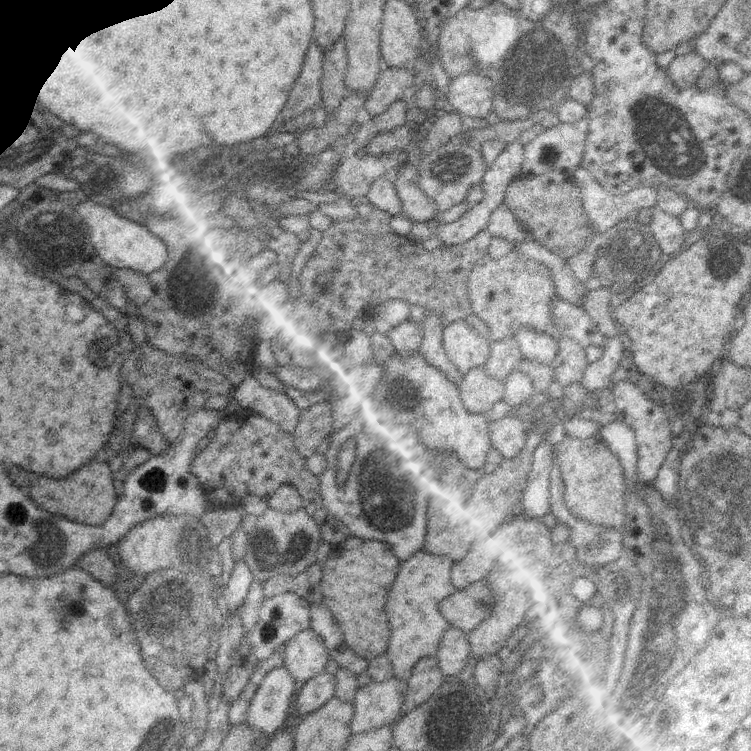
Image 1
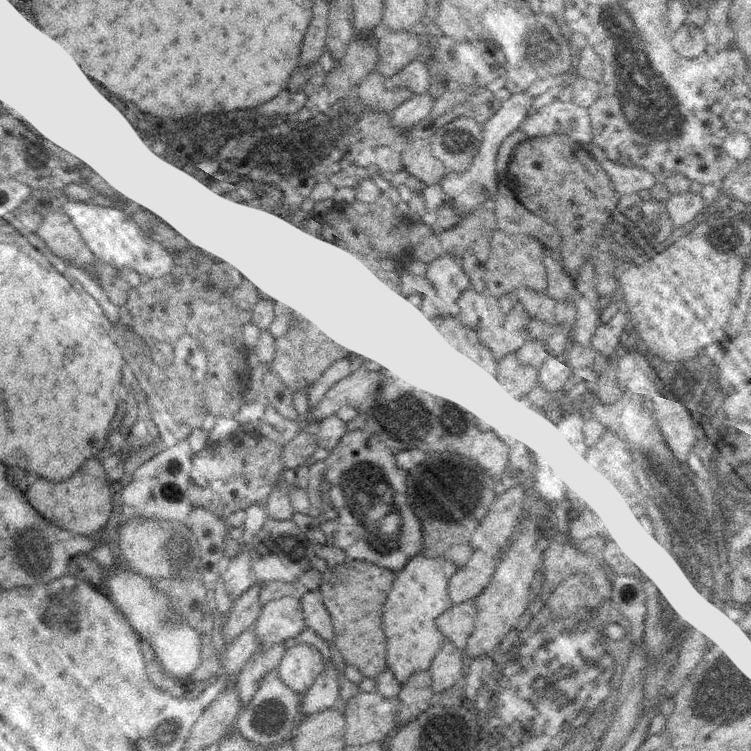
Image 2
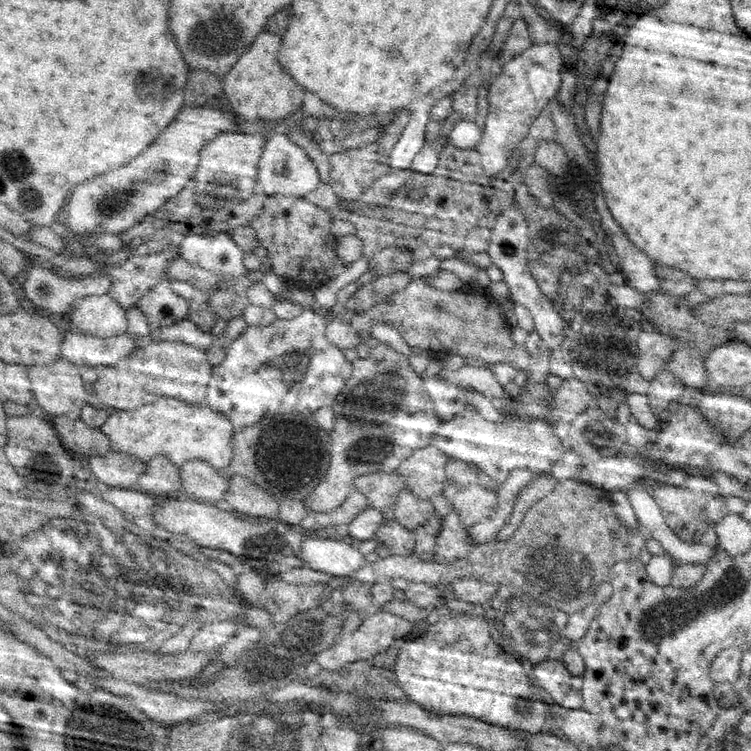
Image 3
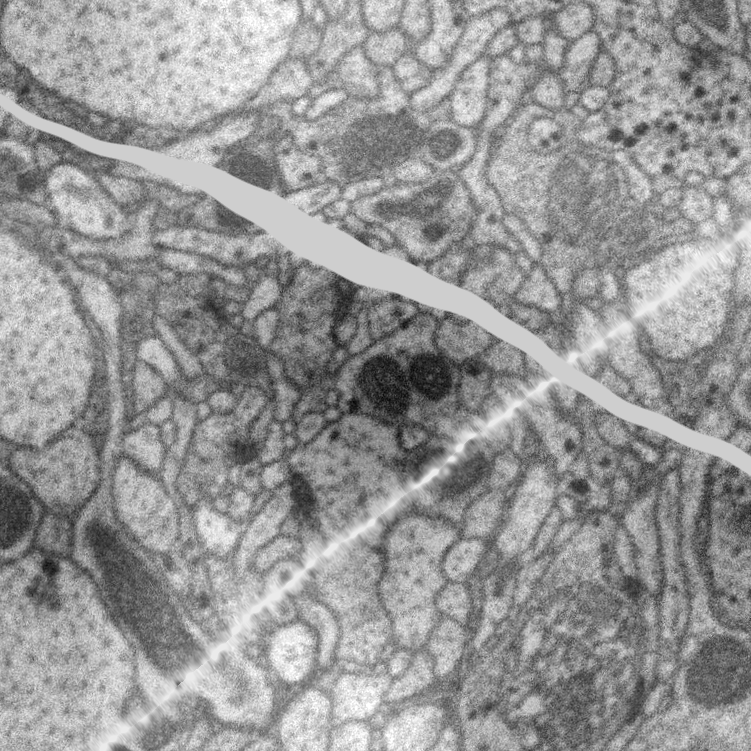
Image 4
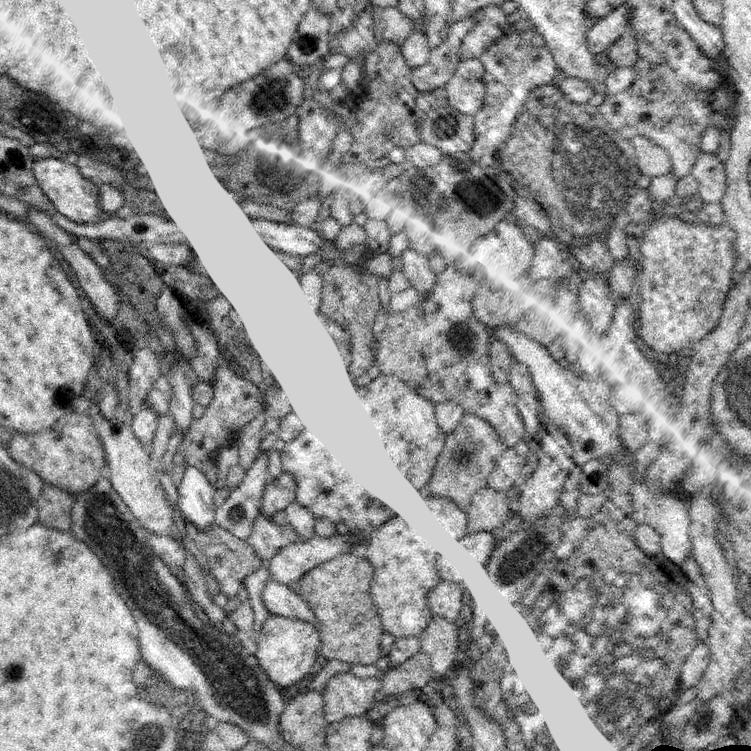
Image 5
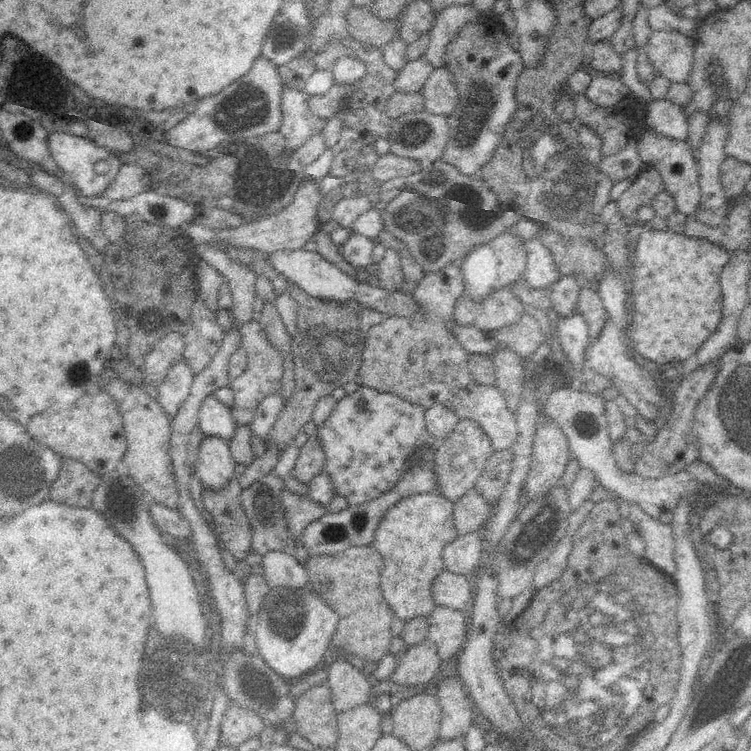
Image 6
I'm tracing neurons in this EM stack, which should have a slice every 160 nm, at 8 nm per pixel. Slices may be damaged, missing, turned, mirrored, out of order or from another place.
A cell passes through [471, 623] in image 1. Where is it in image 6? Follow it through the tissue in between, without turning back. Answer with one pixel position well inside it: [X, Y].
[455, 590]

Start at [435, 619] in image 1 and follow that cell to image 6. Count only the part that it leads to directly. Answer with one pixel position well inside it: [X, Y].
[411, 537]

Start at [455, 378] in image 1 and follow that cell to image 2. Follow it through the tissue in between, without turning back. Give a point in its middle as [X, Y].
[450, 279]

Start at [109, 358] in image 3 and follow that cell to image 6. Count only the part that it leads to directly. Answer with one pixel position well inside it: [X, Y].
[282, 571]

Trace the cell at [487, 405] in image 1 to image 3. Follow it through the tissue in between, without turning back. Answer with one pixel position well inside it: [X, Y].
[380, 489]

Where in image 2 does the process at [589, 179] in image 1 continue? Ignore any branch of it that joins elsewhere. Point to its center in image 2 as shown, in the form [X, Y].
[627, 181]

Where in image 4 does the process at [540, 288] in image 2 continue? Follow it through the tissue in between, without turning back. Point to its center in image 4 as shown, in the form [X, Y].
[493, 273]

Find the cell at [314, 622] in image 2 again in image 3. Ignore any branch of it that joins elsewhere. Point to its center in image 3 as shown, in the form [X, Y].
[186, 331]

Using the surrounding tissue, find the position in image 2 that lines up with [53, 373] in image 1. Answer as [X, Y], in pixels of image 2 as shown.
[58, 380]

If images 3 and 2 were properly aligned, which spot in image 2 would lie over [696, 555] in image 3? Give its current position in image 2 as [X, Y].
[578, 49]

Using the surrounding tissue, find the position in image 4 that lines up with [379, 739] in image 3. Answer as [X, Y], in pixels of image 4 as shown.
[748, 388]

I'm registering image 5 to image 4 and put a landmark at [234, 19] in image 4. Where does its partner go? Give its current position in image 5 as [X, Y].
[256, 0]

